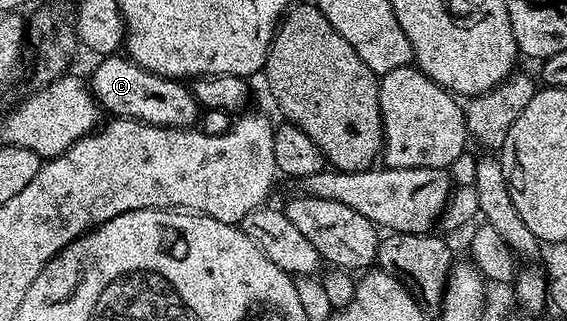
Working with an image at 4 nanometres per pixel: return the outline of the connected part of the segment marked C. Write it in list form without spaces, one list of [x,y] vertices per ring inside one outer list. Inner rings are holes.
[[[117,53],[101,58],[92,71],[90,90],[96,102],[109,116],[118,119],[136,119],[139,123],[149,123],[159,127],[182,127],[192,129],[197,126],[202,108],[192,95],[191,88],[179,79],[168,79],[165,75],[155,75],[138,66],[133,59]]]

